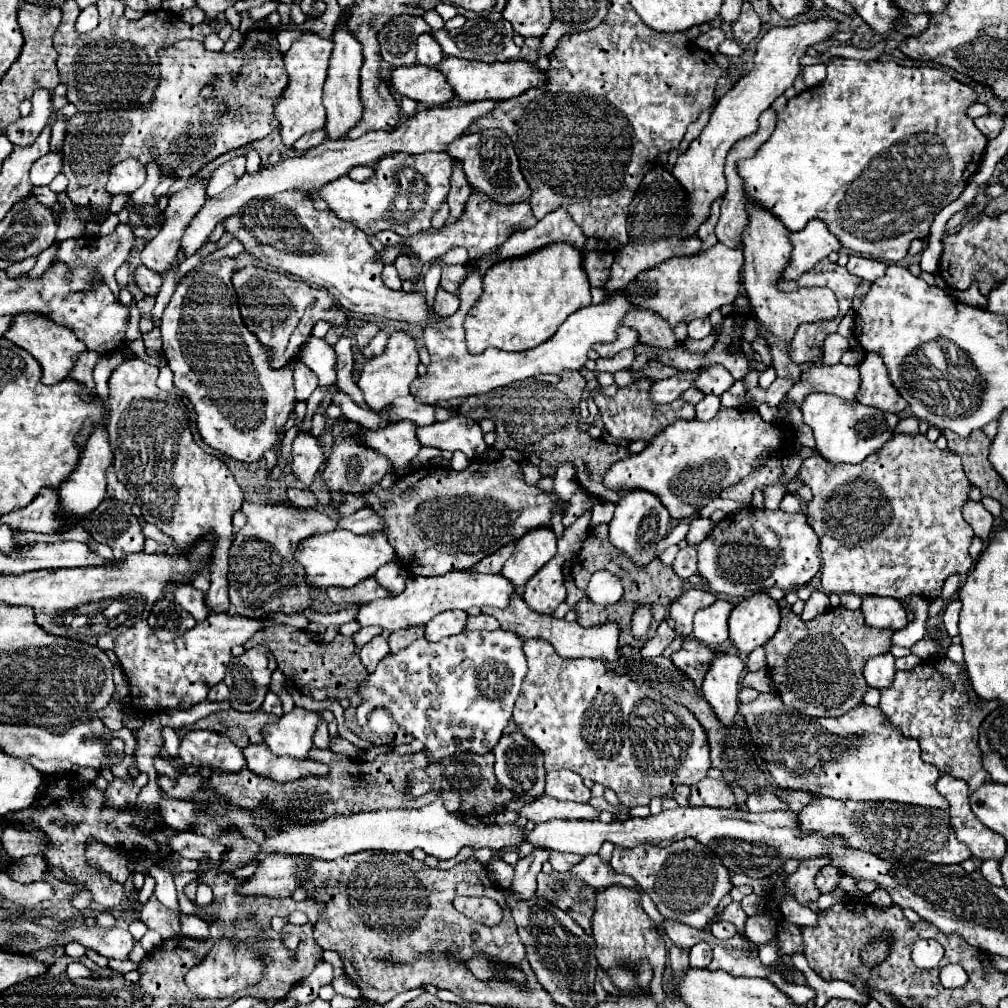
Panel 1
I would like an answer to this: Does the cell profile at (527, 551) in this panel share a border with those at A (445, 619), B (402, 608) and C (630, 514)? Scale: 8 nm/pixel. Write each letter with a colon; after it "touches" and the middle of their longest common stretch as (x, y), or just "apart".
A: apart
B: touches (510, 580)
C: apart

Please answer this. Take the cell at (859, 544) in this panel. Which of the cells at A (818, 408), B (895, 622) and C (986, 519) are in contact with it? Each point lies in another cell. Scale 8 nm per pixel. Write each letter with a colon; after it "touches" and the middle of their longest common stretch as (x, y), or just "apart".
A: touches (858, 462)
B: touches (884, 596)
C: touches (965, 519)

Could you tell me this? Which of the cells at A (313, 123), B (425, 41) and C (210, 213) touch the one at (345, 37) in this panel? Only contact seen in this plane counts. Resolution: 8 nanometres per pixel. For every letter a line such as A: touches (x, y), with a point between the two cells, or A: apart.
A: touches (325, 81)
B: apart
C: touches (335, 139)

